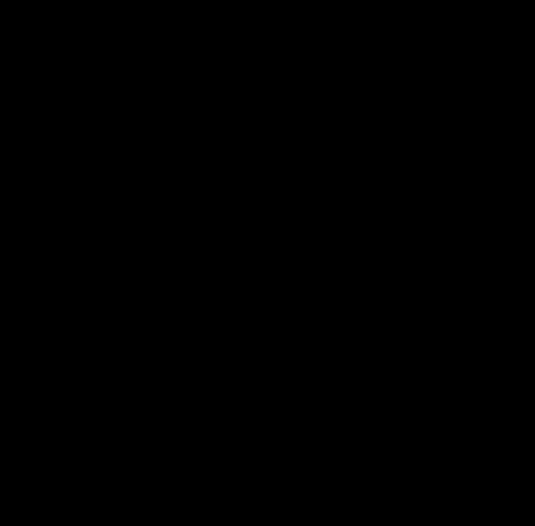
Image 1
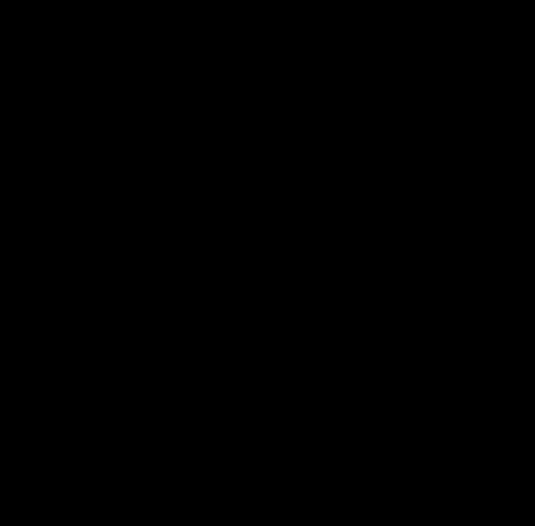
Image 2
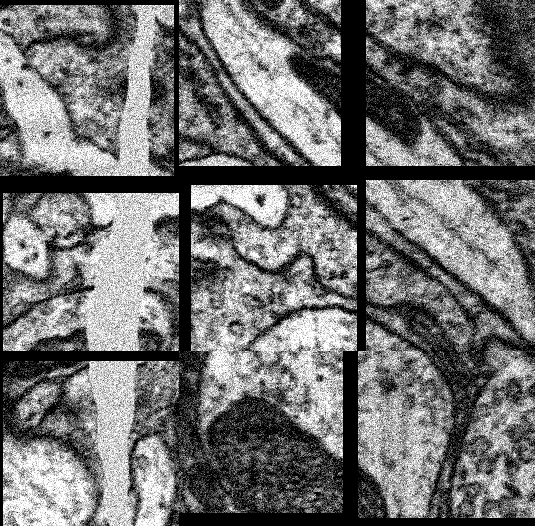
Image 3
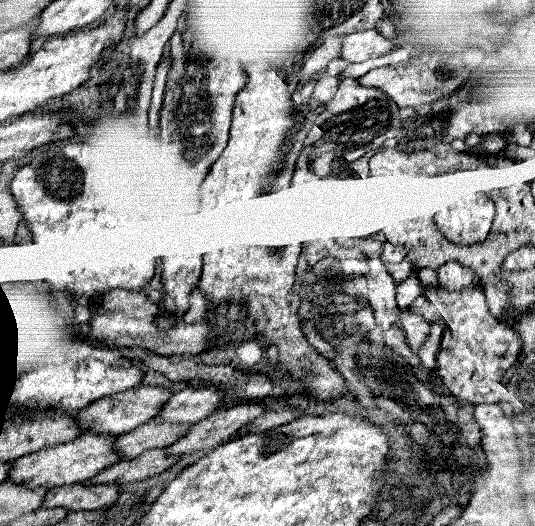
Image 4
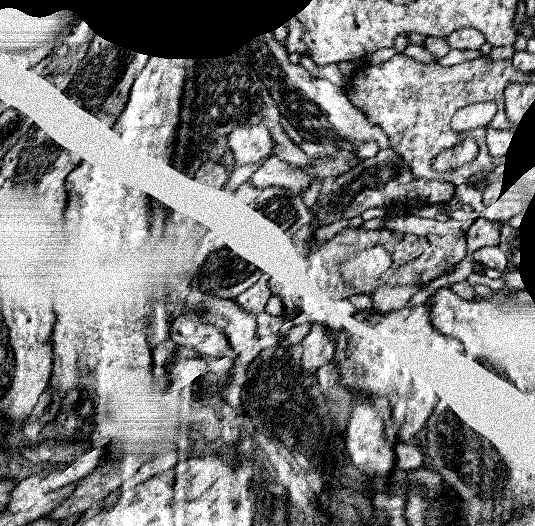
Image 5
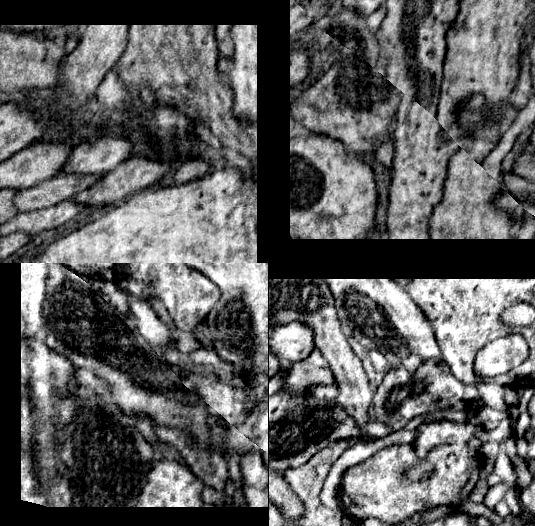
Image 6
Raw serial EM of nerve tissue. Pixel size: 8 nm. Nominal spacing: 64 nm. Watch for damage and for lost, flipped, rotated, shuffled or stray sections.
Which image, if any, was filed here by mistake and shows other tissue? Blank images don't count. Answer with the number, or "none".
3

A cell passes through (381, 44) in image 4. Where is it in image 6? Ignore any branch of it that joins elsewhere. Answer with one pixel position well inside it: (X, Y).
(294, 342)

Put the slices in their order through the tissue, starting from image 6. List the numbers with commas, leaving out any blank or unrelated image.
6, 5, 4

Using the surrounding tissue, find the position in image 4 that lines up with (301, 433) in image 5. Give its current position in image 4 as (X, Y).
(420, 414)

